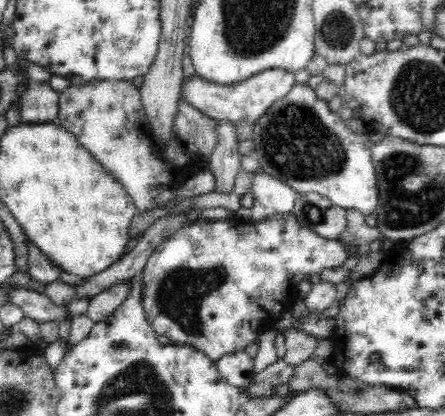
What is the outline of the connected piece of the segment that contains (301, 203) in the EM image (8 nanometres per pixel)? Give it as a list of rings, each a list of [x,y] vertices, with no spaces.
[[[314,192],[298,196],[293,215],[297,218],[300,225],[326,240],[339,240],[346,234],[346,228],[348,228],[346,210],[332,205],[326,198]]]

